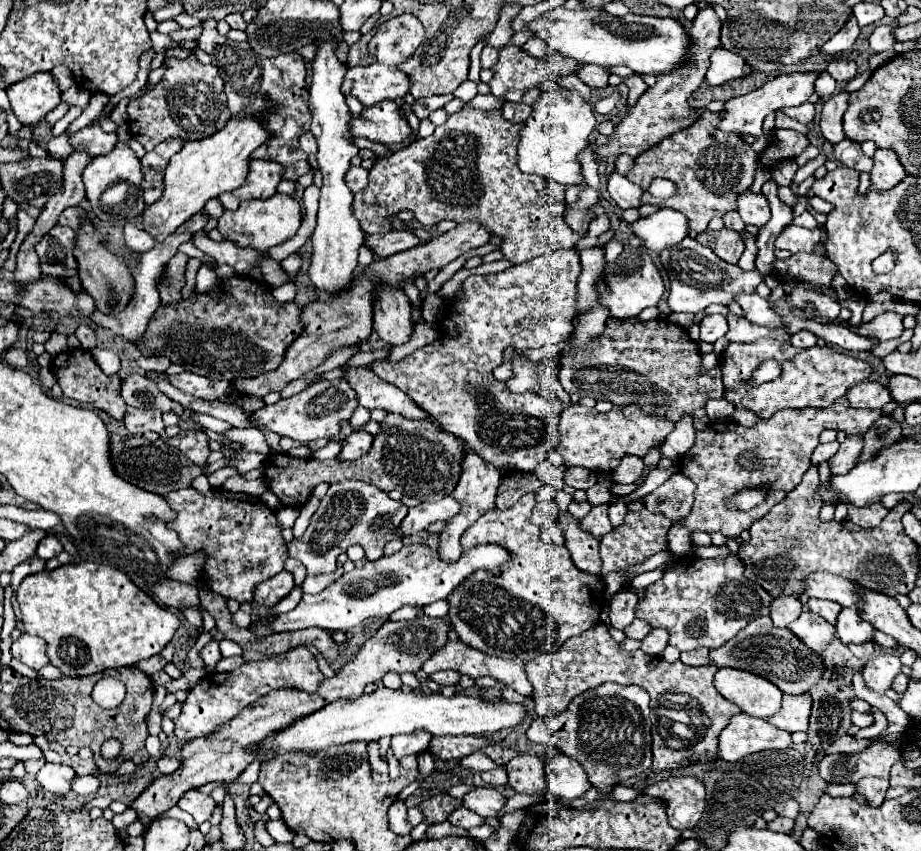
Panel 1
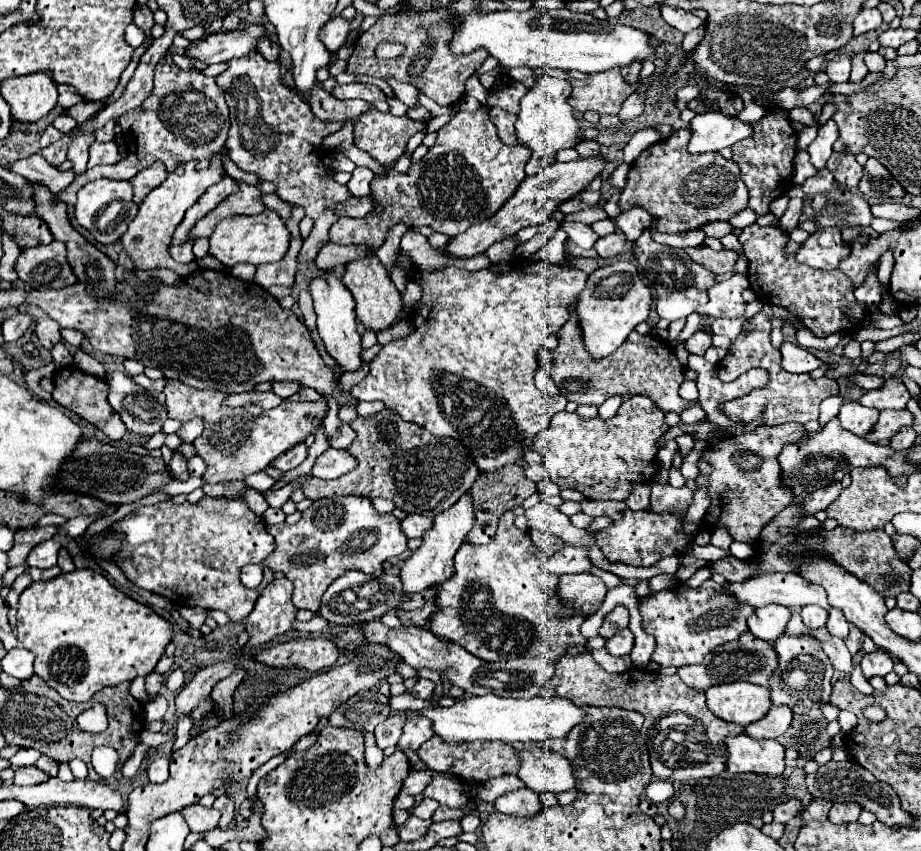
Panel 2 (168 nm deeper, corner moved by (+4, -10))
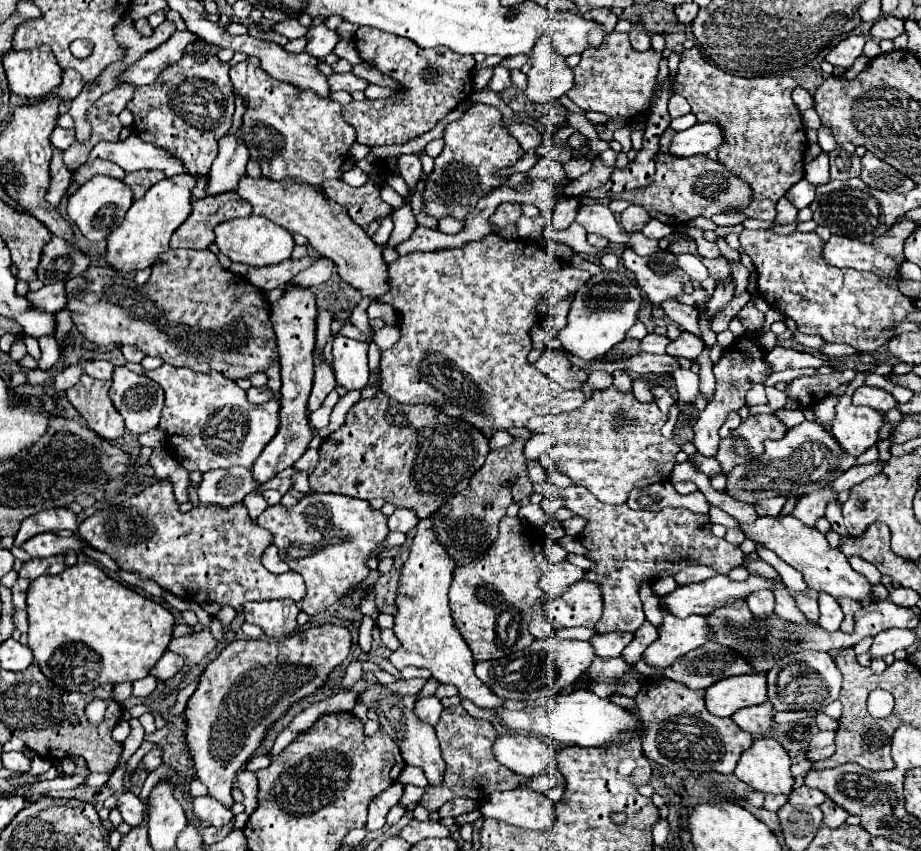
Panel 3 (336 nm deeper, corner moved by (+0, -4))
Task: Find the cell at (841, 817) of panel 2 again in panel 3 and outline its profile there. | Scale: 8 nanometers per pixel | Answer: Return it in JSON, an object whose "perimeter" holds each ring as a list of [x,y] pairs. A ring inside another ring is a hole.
{"perimeter":[[[826,799],[822,805],[820,805],[822,813],[824,813],[824,825],[828,827],[840,827],[844,825],[844,821],[848,819],[846,815],[846,809],[842,809],[840,805],[834,805],[830,799]]]}

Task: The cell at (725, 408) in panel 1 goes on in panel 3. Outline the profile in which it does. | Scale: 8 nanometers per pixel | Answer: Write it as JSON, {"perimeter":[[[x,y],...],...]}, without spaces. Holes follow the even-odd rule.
{"perimeter":[[[676,369],[672,373],[676,389],[678,389],[678,409],[682,411],[686,405],[694,405],[696,403],[696,395],[698,395],[698,381],[700,377],[690,371],[690,369]]]}

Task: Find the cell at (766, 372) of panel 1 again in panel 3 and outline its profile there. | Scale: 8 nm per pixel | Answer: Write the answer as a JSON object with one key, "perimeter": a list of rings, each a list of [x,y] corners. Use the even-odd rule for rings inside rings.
{"perimeter":[[[766,387],[766,403],[764,405],[754,405],[750,407],[750,415],[760,415],[760,413],[776,413],[786,405],[786,393],[778,391],[776,387]]]}

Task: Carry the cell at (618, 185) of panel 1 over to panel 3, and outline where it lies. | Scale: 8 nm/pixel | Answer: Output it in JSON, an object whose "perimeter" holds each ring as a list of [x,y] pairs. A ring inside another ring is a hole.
{"perimeter":[[[652,217],[652,219],[646,221],[646,223],[642,225],[642,229],[636,231],[636,233],[642,233],[642,235],[648,237],[648,239],[662,239],[662,237],[666,237],[666,235],[672,233],[672,227]]]}

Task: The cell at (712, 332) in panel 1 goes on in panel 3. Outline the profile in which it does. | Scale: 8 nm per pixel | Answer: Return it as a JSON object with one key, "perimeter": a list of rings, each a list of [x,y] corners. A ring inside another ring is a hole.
{"perimeter":[[[682,331],[678,339],[674,339],[668,347],[666,347],[666,353],[668,355],[678,355],[678,357],[686,357],[686,359],[696,359],[704,349],[704,341],[694,335],[694,333],[688,333],[688,331]]]}

